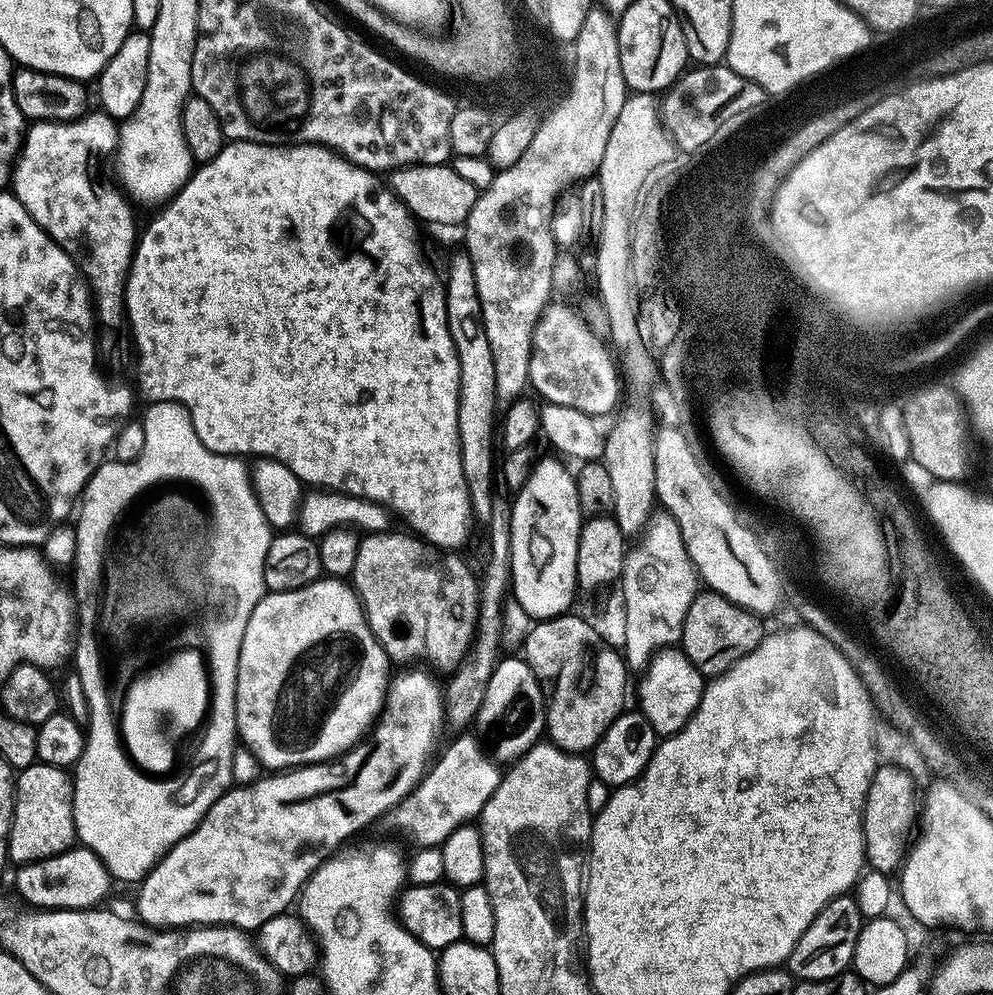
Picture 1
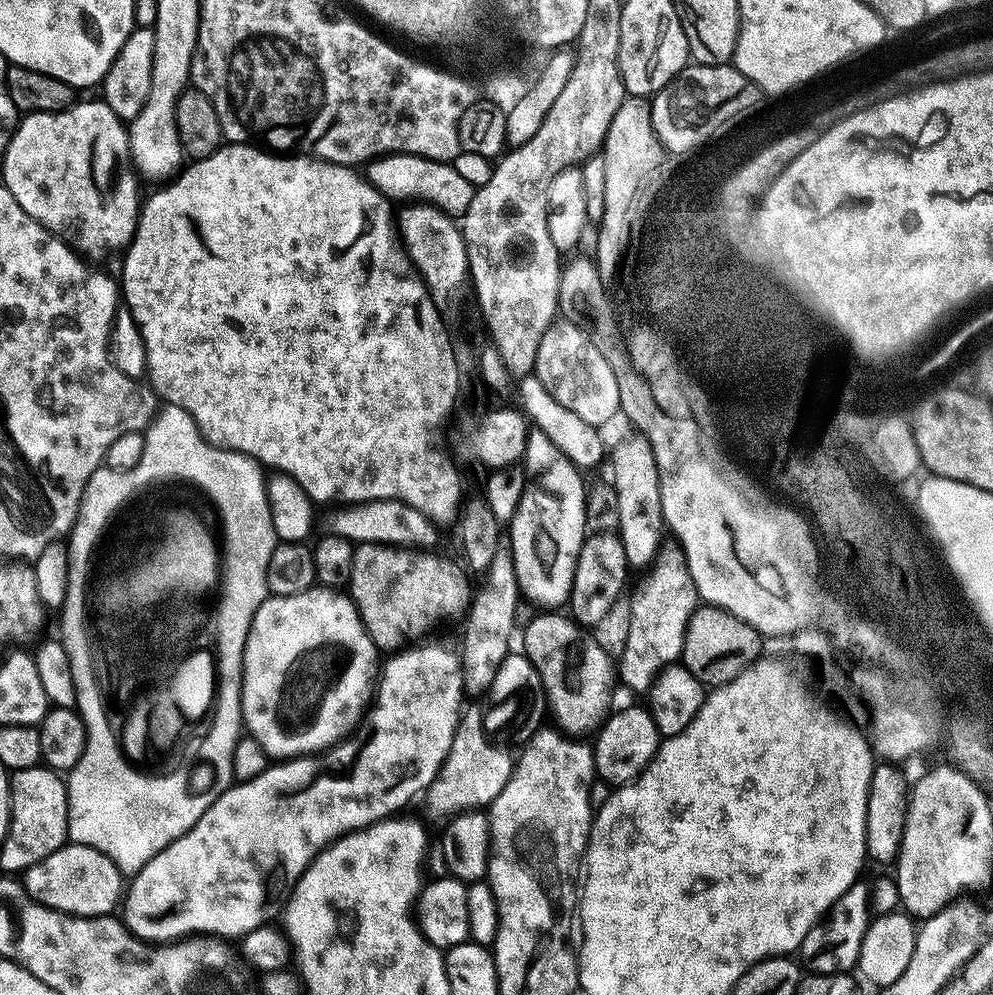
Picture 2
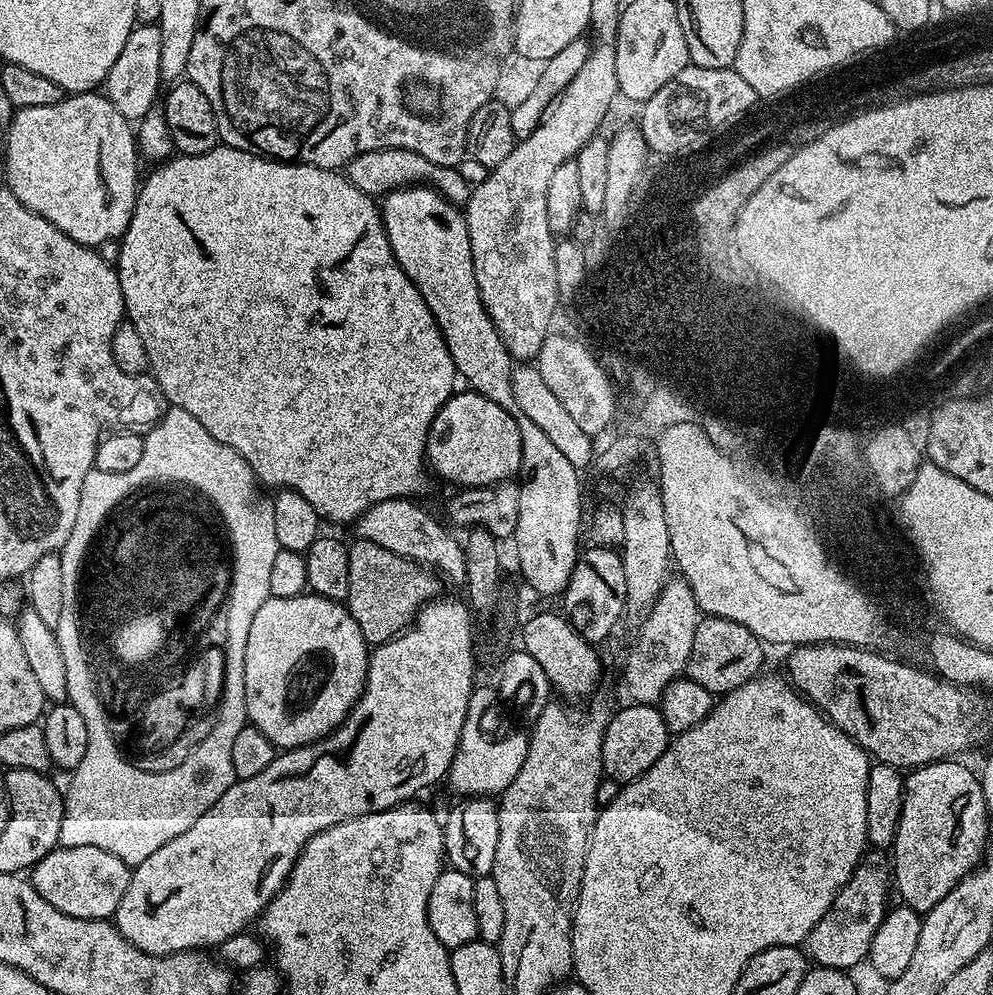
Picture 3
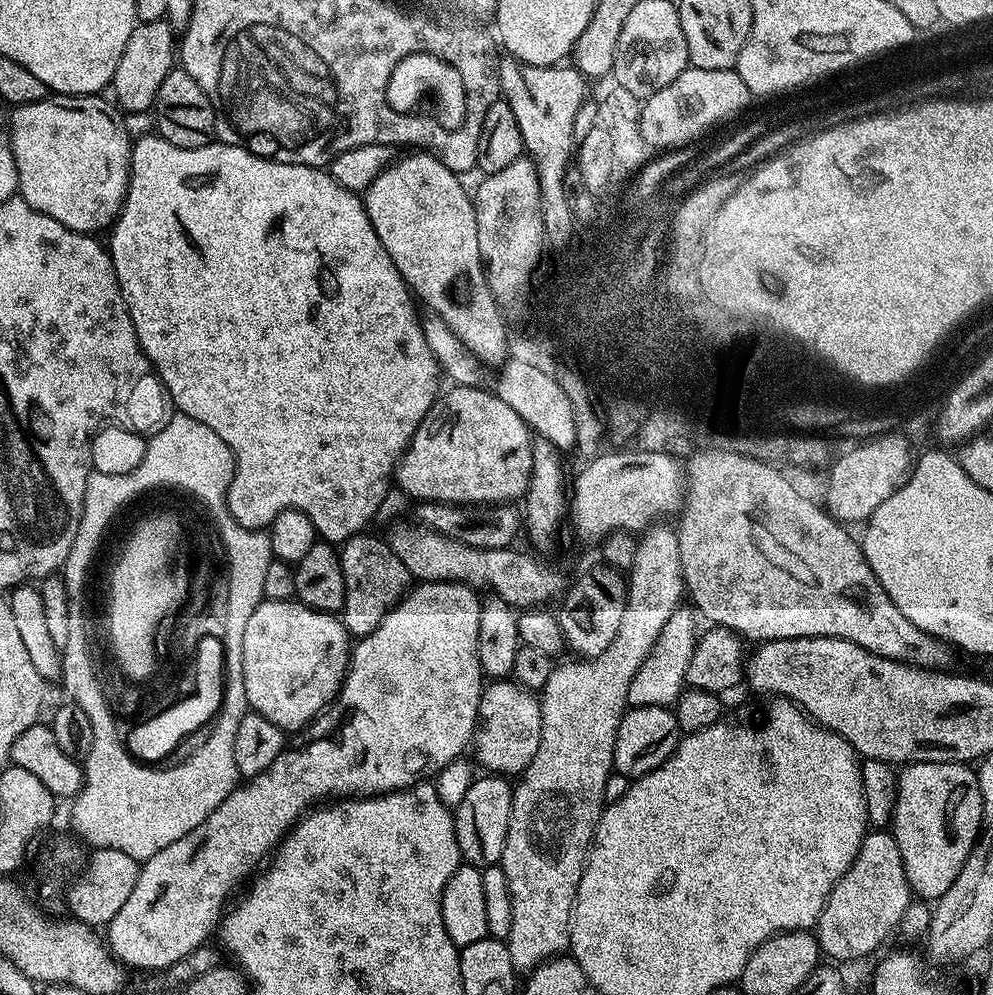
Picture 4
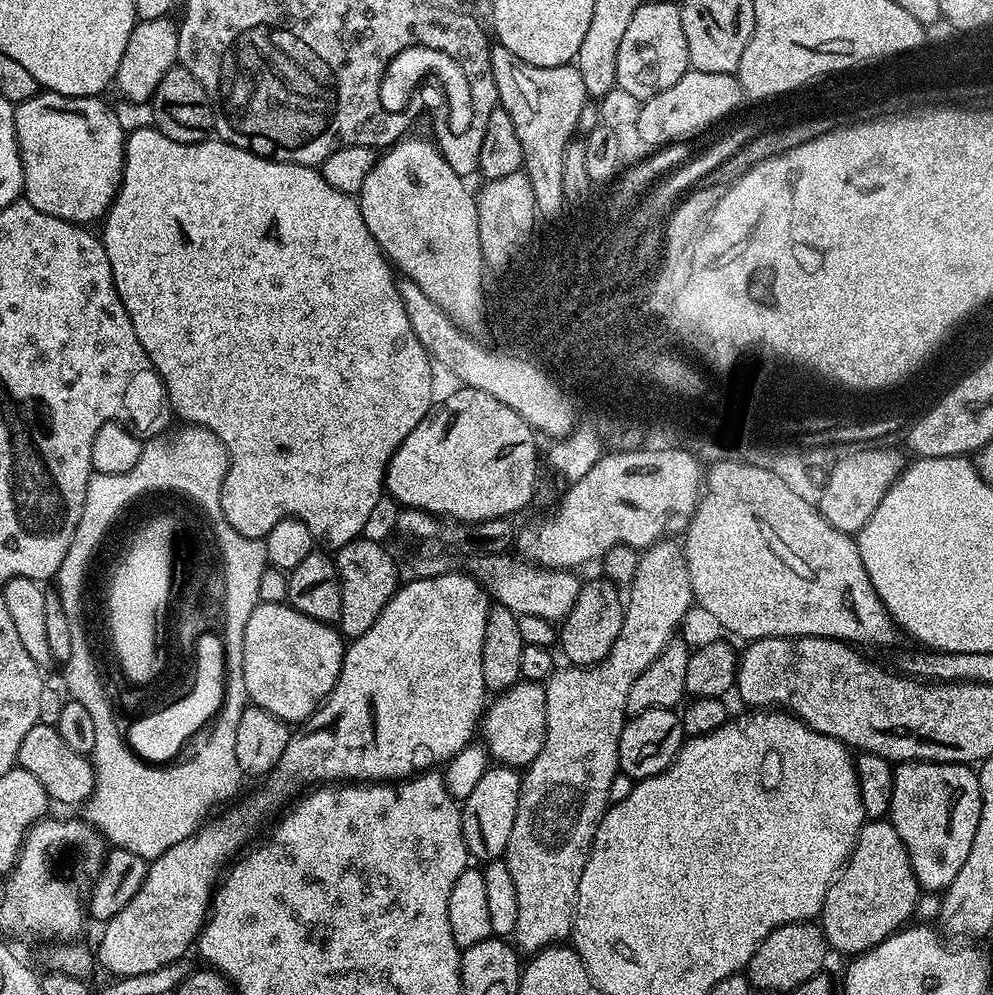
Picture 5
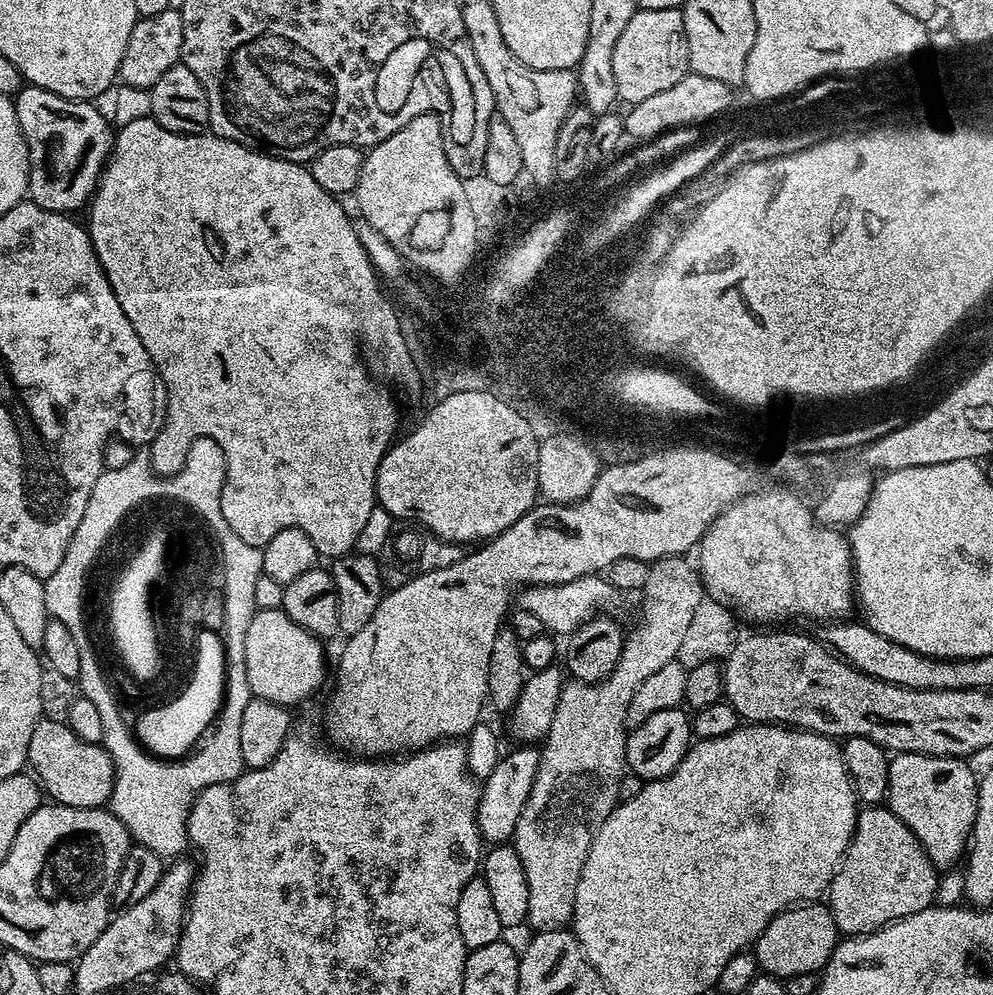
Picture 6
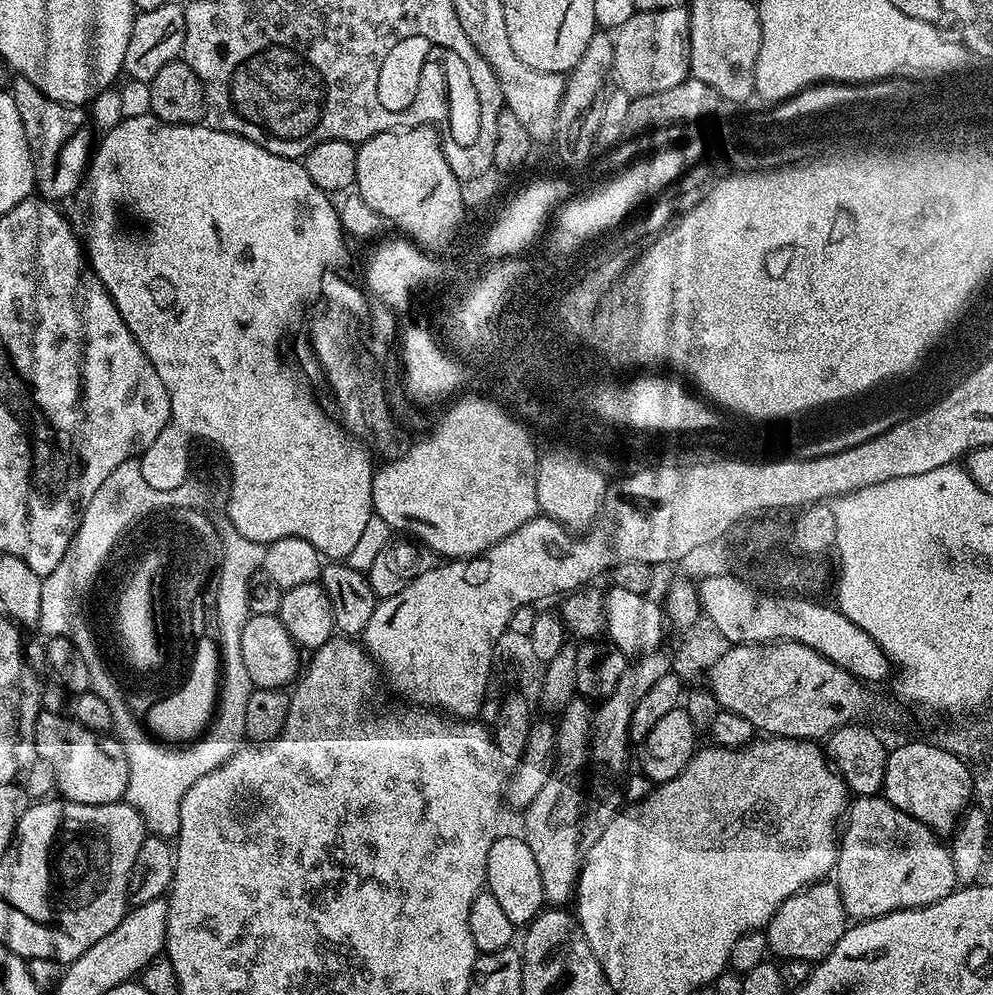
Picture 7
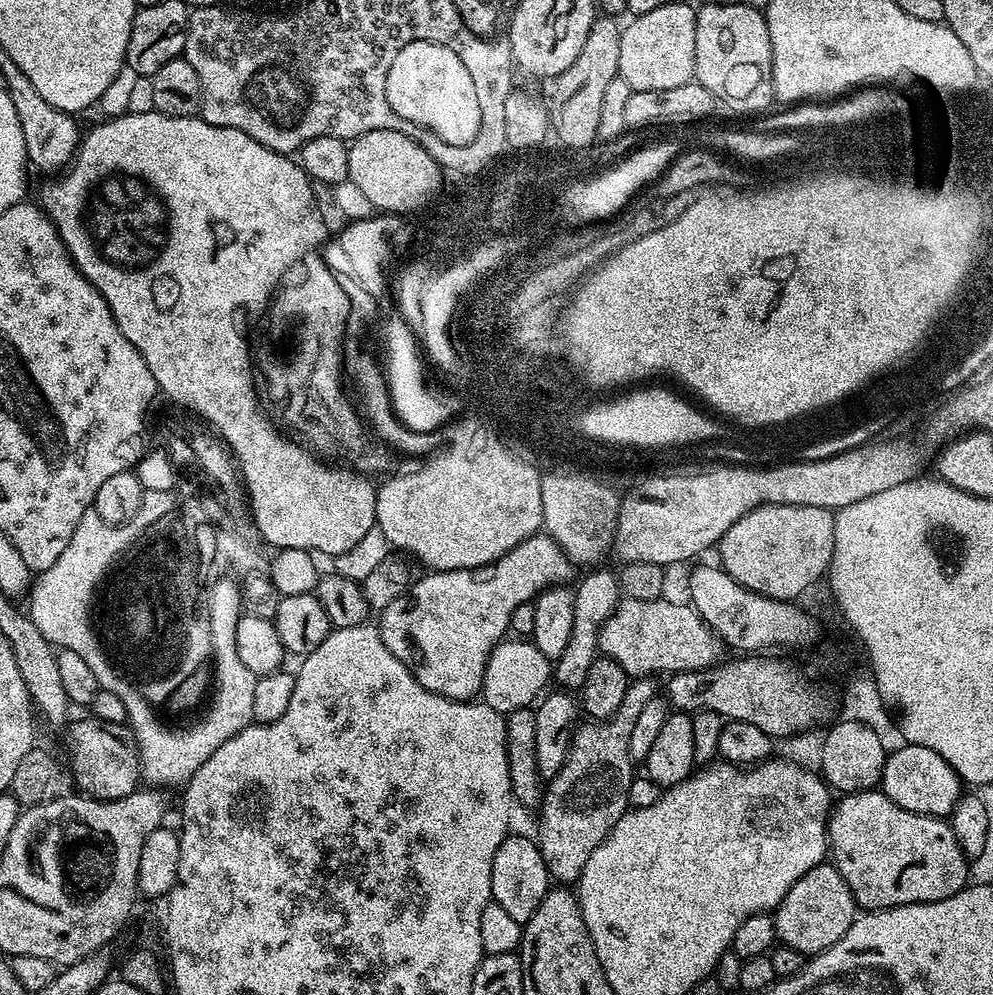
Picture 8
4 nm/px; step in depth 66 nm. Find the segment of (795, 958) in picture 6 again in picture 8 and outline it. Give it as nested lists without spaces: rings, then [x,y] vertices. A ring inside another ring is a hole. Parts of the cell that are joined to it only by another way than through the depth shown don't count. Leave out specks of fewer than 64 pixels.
[[[825,862],[802,874],[802,878],[790,886],[782,902],[775,908],[776,939],[783,947],[793,948],[805,958],[811,958],[834,946],[834,942],[838,942],[842,934],[850,930],[857,915],[858,905],[850,886],[846,886],[835,864]]]

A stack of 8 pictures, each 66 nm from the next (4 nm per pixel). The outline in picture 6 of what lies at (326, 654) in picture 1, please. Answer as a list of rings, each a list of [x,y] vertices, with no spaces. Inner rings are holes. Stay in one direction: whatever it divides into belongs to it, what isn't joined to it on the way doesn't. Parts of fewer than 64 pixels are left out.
[[[279,608],[258,610],[246,630],[246,678],[253,697],[293,706],[308,700],[324,680],[324,648]]]

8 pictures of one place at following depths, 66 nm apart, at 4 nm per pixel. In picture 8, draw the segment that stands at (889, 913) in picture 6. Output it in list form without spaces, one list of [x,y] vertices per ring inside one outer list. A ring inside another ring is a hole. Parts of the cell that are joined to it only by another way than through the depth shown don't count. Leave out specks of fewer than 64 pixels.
[[[883,790],[849,792],[833,803],[828,817],[828,847],[831,863],[842,874],[846,886],[864,910],[897,908],[907,904],[929,904],[950,898],[970,880],[970,860],[955,838],[947,819],[902,810]]]

